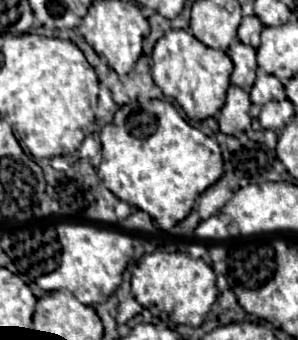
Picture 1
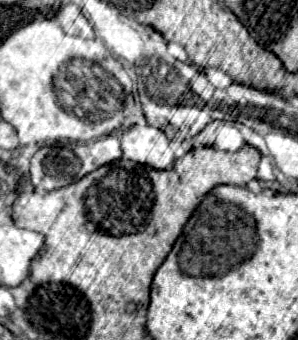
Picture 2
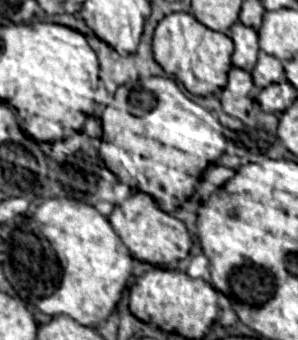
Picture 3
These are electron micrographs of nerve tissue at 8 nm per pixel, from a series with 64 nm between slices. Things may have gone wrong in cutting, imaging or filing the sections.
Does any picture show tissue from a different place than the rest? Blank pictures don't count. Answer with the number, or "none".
2

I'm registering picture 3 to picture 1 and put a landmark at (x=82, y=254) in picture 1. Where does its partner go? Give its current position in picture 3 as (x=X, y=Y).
(x=81, y=275)

